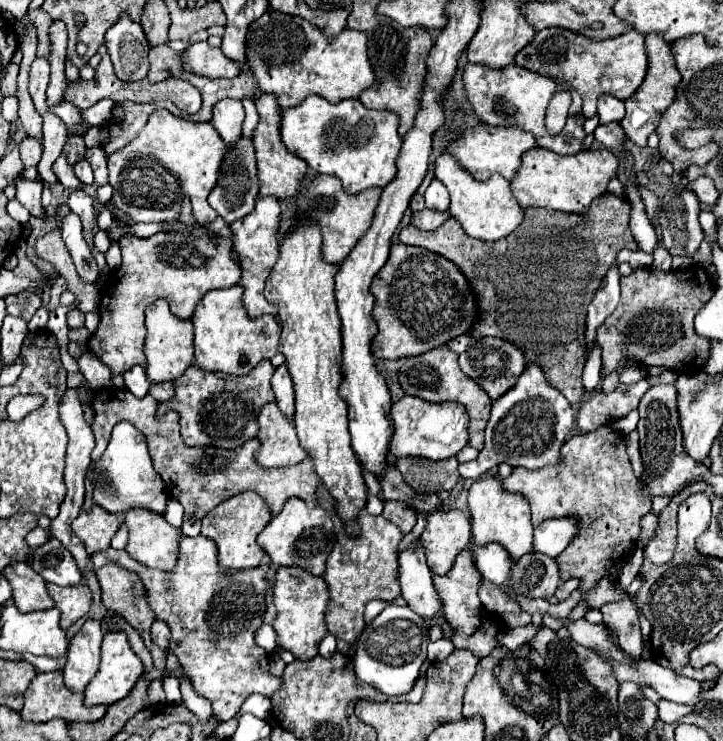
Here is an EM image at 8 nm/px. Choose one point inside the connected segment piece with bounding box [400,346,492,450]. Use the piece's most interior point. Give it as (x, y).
(435, 376)

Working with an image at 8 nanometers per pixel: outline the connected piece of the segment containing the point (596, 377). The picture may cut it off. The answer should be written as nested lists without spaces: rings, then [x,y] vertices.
[[[594,342],[590,352],[588,352],[588,360],[586,360],[586,366],[584,366],[584,388],[588,392],[594,392],[598,386],[600,386],[600,368],[602,368],[602,362],[600,362],[600,348],[598,344]]]

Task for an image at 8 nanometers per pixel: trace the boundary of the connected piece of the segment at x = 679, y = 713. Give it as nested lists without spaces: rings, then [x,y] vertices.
[[[660,700],[656,706],[658,706],[659,719],[667,724],[679,721],[694,710],[690,704],[686,704],[686,706],[684,704],[672,704],[670,700]]]

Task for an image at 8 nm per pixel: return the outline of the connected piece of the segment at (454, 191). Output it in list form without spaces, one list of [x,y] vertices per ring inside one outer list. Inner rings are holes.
[[[442,154],[436,158],[436,178],[448,188],[450,192],[450,216],[460,220],[464,232],[472,238],[494,242],[510,232],[516,230],[516,226],[524,220],[524,210],[518,206],[516,198],[512,196],[510,184],[500,174],[490,176],[486,182],[474,180],[464,168],[460,168],[450,154]]]

